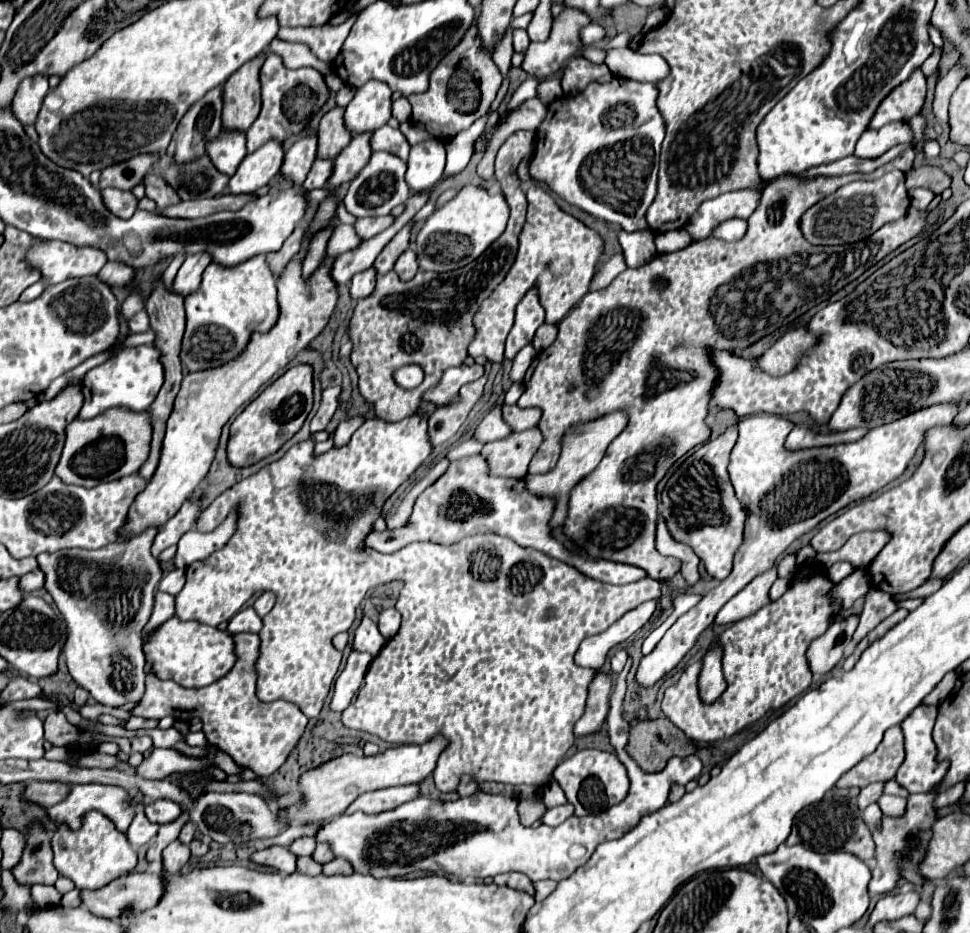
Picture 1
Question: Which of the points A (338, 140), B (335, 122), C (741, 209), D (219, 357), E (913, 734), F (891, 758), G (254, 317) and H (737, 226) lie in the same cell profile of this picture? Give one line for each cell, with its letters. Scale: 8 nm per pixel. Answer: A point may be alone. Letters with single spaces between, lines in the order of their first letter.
A B
C
D G
E
F
H

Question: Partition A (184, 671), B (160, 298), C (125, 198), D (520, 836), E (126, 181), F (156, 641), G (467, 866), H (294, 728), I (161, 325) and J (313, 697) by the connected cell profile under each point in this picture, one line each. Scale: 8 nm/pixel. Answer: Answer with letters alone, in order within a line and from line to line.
A F
B I
C
D G
E
H
J

